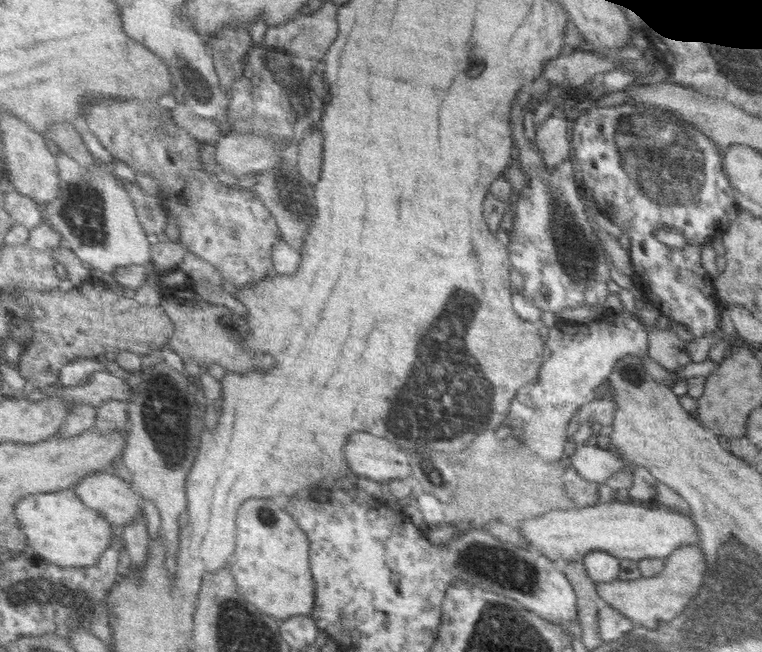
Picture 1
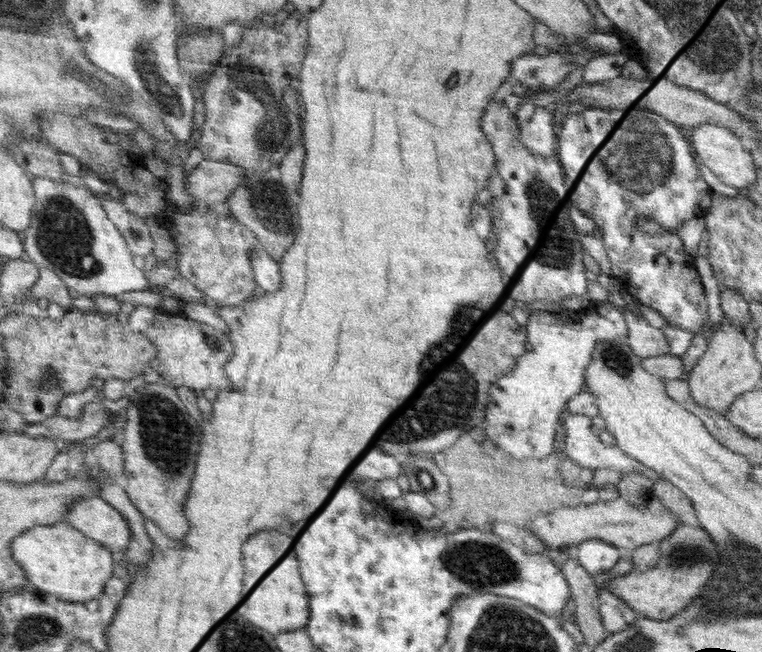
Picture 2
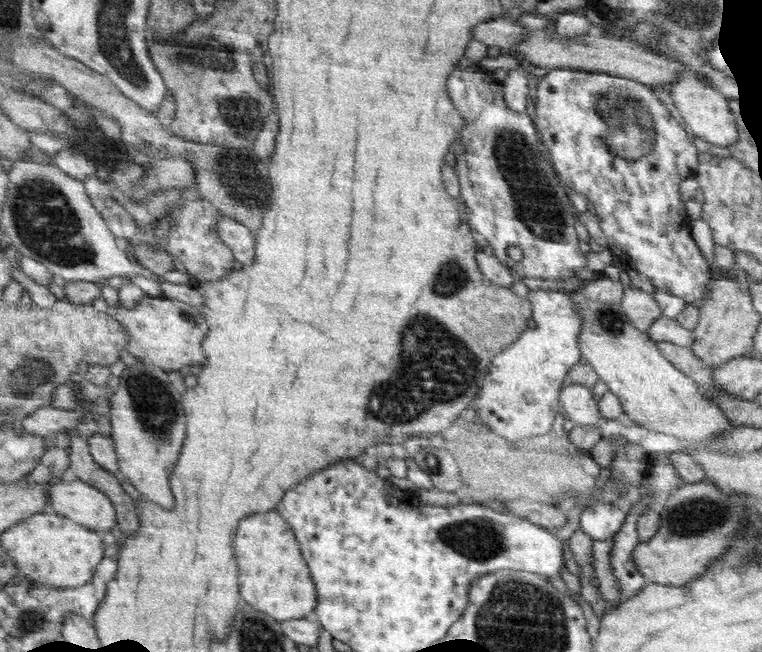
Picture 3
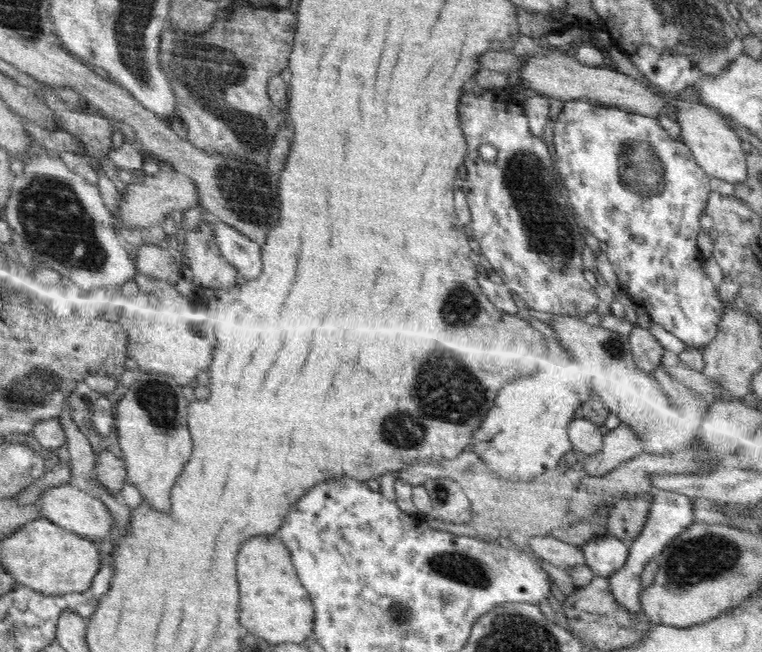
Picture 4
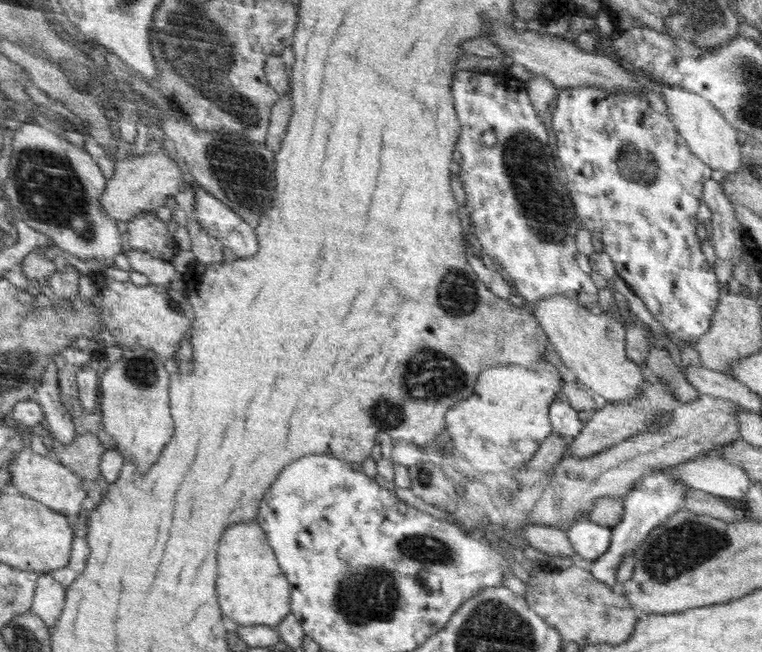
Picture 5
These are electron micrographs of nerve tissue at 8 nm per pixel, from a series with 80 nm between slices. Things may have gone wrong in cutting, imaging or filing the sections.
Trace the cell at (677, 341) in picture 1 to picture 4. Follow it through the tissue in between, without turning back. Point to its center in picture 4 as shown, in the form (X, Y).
(648, 353)

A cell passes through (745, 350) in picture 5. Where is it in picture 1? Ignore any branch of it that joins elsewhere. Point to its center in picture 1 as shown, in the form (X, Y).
(738, 389)

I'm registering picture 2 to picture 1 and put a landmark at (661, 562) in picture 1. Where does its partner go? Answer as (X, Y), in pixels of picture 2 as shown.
(659, 552)

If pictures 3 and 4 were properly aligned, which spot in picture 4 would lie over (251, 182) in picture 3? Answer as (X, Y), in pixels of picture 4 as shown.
(263, 199)

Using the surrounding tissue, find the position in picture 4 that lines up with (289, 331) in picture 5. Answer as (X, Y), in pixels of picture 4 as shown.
(304, 350)

